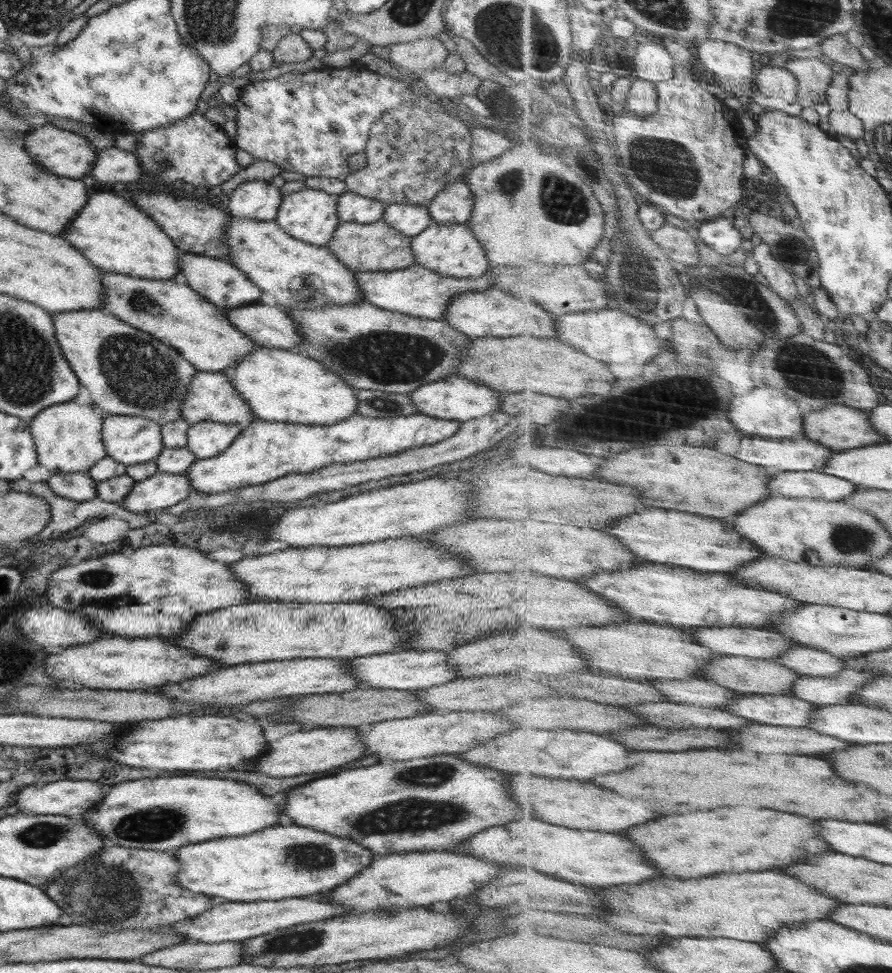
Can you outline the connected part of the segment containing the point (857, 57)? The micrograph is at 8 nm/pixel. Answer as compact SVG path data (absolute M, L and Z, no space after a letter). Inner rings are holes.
M837 35L822 44L821 50L830 59L860 71L872 71L870 59L864 57L862 50L849 42L845 35Z

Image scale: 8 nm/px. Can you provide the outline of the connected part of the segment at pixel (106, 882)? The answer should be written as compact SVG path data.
M105 846L92 854L92 858L86 858L79 865L72 866L70 870L64 870L54 882L48 882L41 888L52 901L64 911L60 920L56 922L60 926L88 926L98 931L116 932L124 928L148 928L157 930L174 925L174 922L192 918L202 914L220 900L216 897L208 897L202 893L192 893L176 883L174 878L180 870L180 863L176 861L173 852L133 849L124 846Z

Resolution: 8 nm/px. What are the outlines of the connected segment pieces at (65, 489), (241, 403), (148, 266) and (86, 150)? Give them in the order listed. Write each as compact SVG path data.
M86 473L51 474L45 484L58 496L84 502L96 497L96 482Z
M198 371L192 378L186 398L182 402L182 418L189 425L200 421L221 422L226 424L240 424L241 422L252 422L256 415L252 413L250 405L240 397L238 389L232 385L230 377L225 372Z
M106 192L91 194L86 206L82 206L82 212L76 216L76 220L72 218L66 232L60 236L105 272L138 278L179 279L180 255L183 251L176 247L152 217L124 197Z
M56 125L42 126L36 130L26 133L24 148L28 150L30 158L40 166L42 170L48 170L50 174L64 178L82 179L90 174L90 169L96 161L96 148L92 142L80 134L74 134L70 130L58 128Z

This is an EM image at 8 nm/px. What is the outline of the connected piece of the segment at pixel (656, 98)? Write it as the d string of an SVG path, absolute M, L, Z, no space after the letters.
M637 78L626 110L640 117L650 117L659 112L660 90L657 82Z

